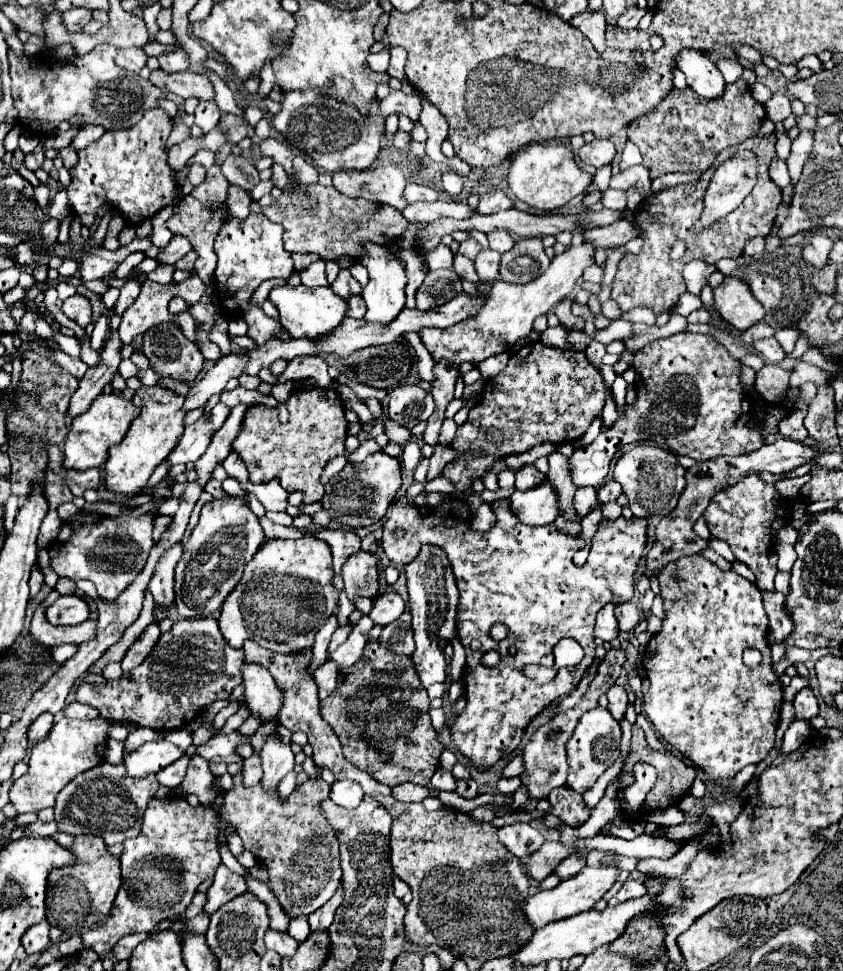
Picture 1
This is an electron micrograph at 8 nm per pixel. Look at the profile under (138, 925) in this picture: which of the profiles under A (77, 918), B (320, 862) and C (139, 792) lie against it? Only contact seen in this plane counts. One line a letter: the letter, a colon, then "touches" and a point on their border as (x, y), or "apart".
A: touches (114, 899)
B: touches (227, 821)
C: touches (141, 822)

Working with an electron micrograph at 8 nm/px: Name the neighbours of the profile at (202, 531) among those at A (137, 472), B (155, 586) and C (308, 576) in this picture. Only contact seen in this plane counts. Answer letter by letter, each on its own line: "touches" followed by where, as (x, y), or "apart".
A: apart
B: touches (173, 575)
C: touches (255, 554)

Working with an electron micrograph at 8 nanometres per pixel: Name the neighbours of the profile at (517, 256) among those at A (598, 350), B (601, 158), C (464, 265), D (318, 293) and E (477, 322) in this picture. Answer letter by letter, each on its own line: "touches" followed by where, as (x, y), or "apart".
A: apart
B: apart
C: apart
D: apart
E: touches (526, 282)

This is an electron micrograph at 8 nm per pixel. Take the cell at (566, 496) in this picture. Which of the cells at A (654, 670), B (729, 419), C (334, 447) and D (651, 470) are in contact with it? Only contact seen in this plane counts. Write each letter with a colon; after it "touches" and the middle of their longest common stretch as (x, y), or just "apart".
A: apart
B: touches (570, 475)
C: apart
D: apart

